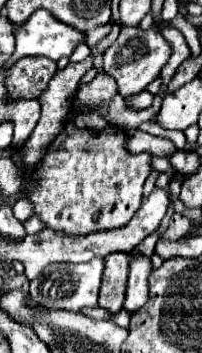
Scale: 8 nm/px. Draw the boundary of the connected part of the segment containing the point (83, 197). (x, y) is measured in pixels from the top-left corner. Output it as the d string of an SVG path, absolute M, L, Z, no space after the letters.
M74 112L64 126L64 130L56 136L56 140L48 146L46 156L34 166L34 174L38 178L38 188L28 198L34 204L36 216L46 222L46 228L64 230L66 234L90 234L98 230L112 230L126 226L136 210L142 204L142 186L150 174L150 154L130 154L124 148L126 134L110 126L96 112Z

